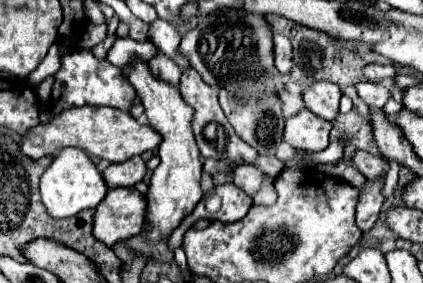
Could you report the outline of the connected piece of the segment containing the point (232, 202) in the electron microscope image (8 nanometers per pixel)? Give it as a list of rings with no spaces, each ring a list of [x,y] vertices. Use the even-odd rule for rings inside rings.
[[[232,182],[214,186],[210,192],[202,196],[196,210],[172,232],[172,236],[168,238],[168,248],[176,250],[182,244],[184,232],[196,220],[208,218],[208,220],[220,220],[220,222],[238,222],[240,218],[246,216],[250,206],[252,206],[252,196],[248,196],[246,192],[240,192],[240,188],[236,188]]]

